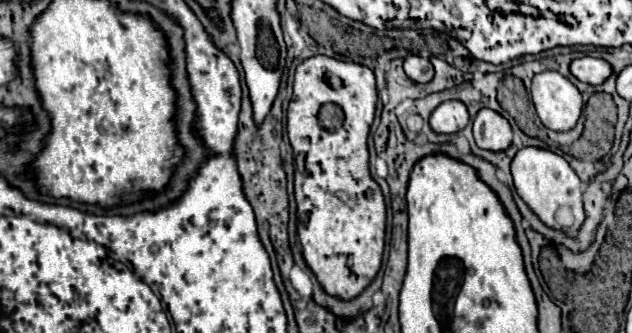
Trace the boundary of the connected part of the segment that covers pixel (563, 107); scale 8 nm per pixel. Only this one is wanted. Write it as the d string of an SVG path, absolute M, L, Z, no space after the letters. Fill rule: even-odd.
M538 73L530 95L540 121L552 131L570 131L582 111L580 91L560 73Z

